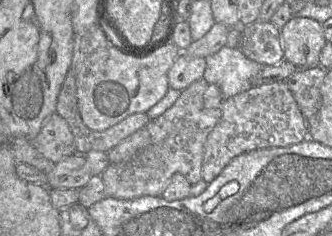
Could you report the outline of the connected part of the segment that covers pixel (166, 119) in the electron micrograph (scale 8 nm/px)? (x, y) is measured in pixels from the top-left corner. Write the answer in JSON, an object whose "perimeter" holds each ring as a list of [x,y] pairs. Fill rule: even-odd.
{"perimeter":[[[201,78],[181,91],[180,97],[169,109],[159,117],[150,120],[145,126],[150,134],[149,143],[130,158],[117,164],[109,163],[100,175],[103,180],[106,197],[131,200],[142,196],[161,196],[175,173],[182,174],[191,185],[198,183],[202,179],[204,146],[209,133],[216,126],[222,115],[220,108],[207,109],[204,106],[204,94],[208,85],[206,80]]]}

